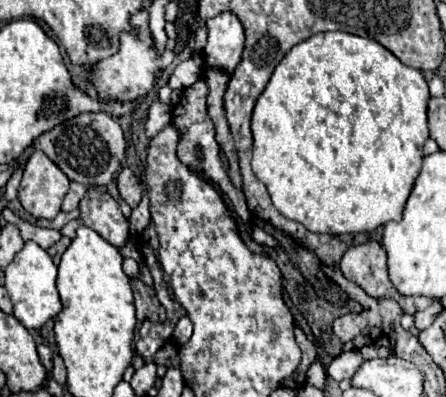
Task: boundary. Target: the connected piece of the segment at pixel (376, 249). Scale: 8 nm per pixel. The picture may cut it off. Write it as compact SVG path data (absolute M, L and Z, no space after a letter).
M366 242L362 246L352 246L344 254L340 262L342 274L364 288L366 278L366 294L386 296L388 268L386 268L386 252L378 242Z

